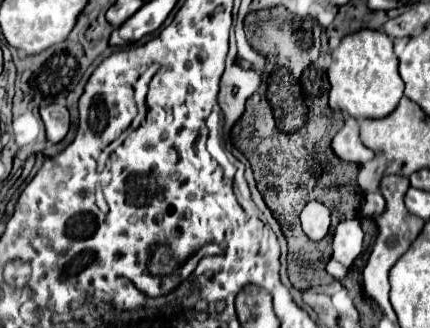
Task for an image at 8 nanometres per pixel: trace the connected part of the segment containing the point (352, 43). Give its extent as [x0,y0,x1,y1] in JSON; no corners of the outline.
[328,29,404,119]

